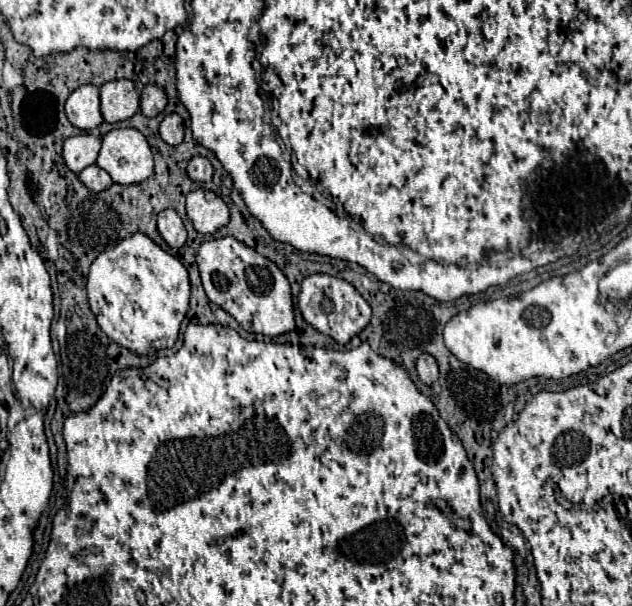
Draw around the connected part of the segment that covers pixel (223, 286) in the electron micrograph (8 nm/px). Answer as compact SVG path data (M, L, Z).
M229 235L221 239L209 239L203 241L197 251L197 265L211 303L233 315L243 329L267 337L277 337L293 329L295 321L289 281L273 261L259 255L253 247L247 247Z

